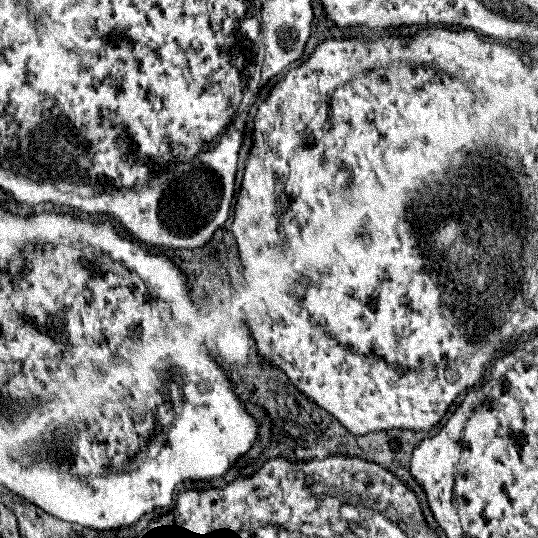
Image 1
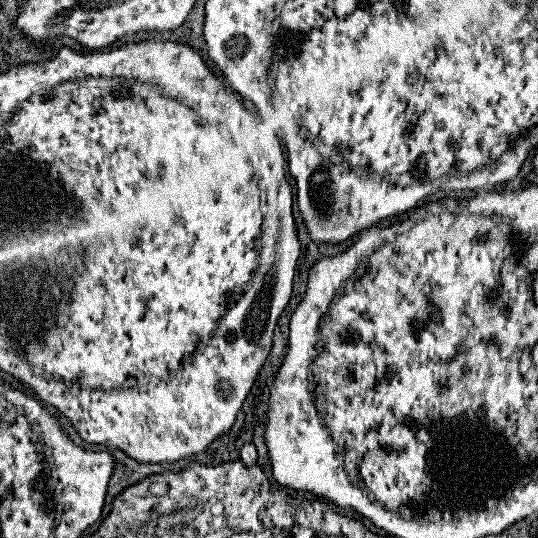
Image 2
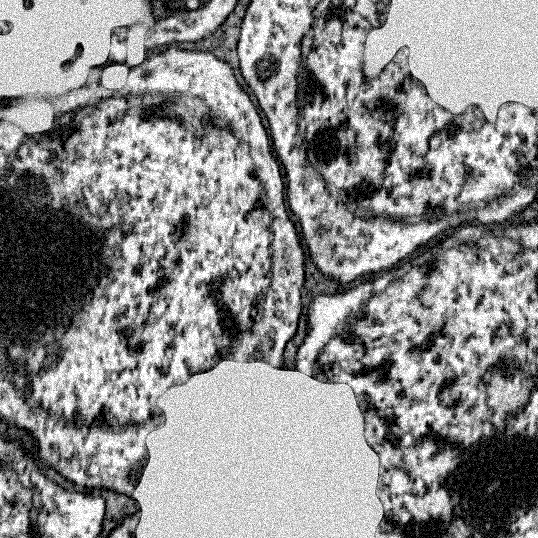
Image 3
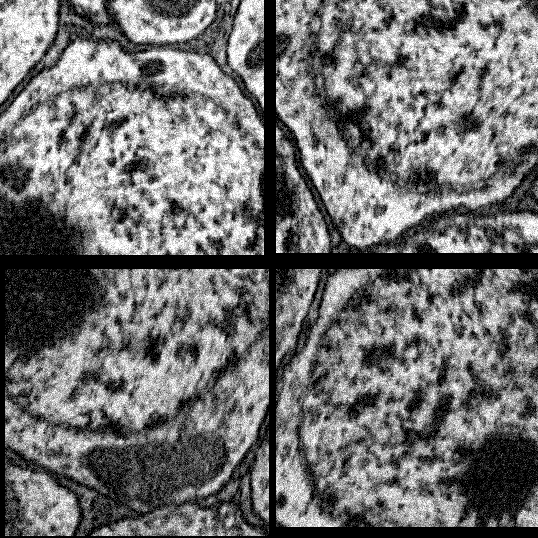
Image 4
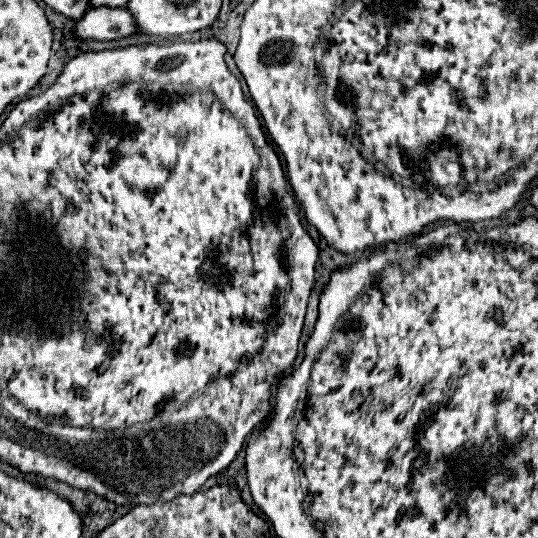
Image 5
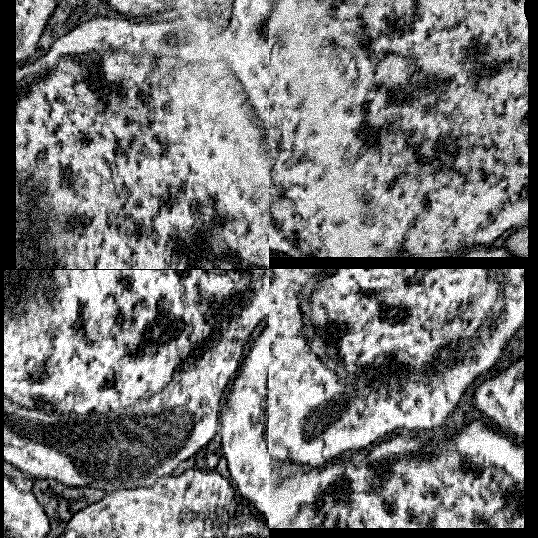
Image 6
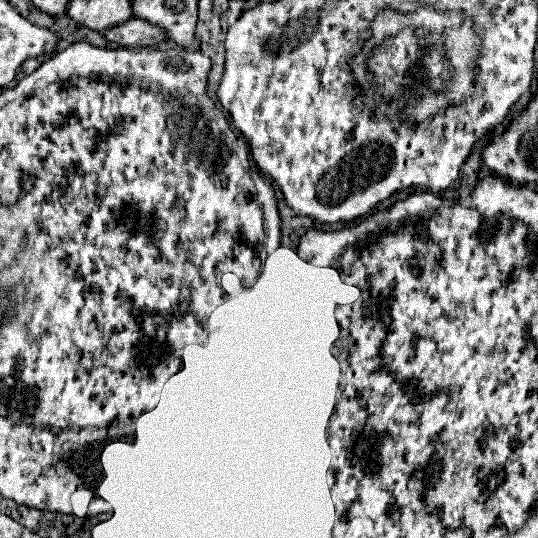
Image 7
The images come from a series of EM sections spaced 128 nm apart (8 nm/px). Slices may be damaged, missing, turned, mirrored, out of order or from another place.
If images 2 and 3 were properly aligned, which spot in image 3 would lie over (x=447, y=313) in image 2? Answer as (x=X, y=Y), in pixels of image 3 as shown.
(x=478, y=338)

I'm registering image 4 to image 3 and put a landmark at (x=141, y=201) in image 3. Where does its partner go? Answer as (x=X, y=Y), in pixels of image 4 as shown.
(x=133, y=187)

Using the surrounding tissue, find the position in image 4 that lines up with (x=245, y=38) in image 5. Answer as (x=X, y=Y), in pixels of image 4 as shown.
(x=238, y=43)

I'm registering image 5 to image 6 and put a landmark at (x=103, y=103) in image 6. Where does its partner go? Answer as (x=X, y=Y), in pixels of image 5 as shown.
(x=111, y=135)

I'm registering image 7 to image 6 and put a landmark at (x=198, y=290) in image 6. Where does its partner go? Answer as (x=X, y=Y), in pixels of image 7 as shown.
(x=197, y=313)

